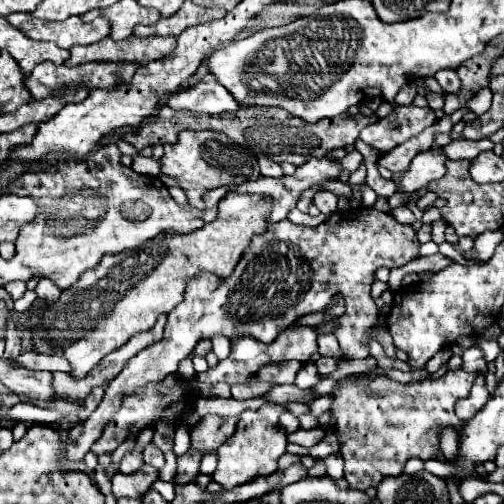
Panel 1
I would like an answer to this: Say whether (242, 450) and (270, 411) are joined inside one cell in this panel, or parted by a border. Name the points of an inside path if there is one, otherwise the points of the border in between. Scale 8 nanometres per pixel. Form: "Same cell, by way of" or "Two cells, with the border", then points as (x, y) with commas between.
Same cell, by way of (258, 433)

